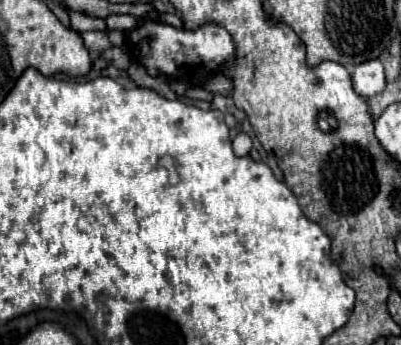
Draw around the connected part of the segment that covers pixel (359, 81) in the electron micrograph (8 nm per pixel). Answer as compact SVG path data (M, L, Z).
M371 59L355 65L351 79L353 79L353 89L365 99L377 95L385 87L385 71L379 59Z

